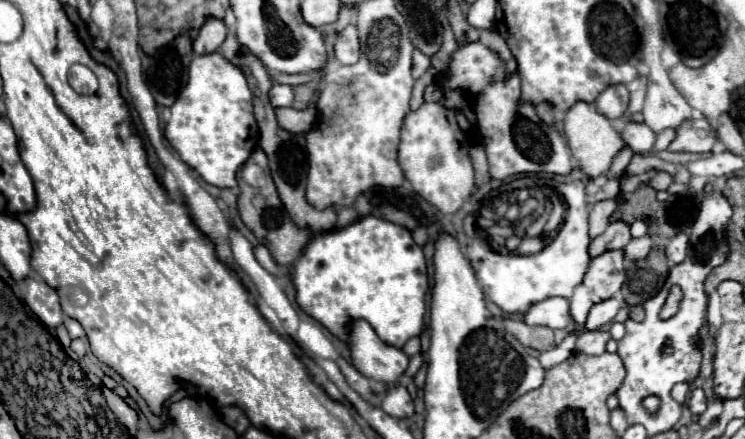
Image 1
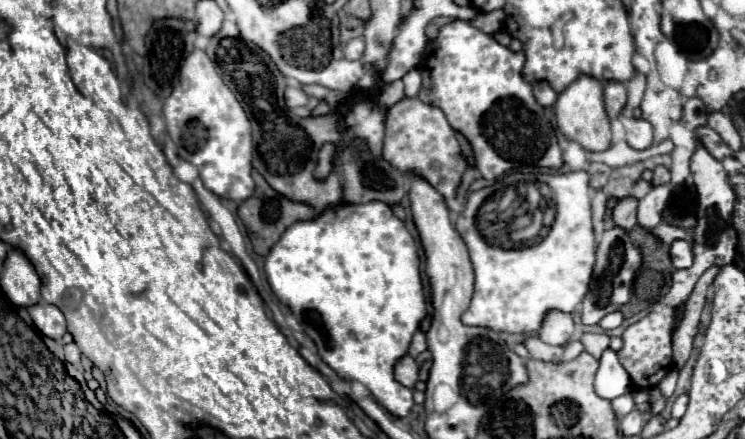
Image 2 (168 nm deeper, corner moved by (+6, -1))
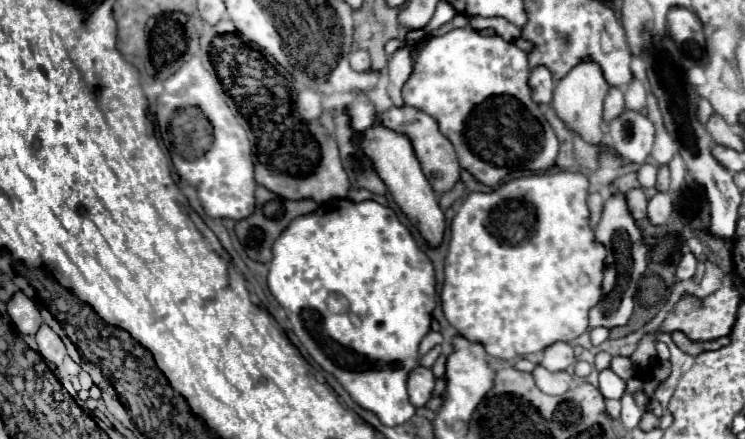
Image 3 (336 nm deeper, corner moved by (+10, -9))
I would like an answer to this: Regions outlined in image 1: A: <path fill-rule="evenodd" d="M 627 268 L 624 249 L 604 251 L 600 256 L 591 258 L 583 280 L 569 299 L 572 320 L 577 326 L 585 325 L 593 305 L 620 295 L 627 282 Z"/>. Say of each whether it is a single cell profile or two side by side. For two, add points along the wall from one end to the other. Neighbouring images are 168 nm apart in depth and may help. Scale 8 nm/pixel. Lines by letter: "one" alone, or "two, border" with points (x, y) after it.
A: one

